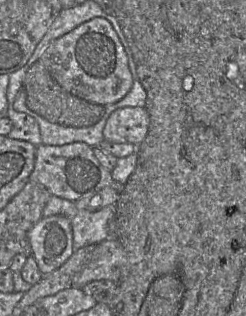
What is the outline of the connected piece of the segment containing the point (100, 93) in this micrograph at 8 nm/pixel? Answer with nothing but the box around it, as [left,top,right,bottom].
[40,18,133,105]

